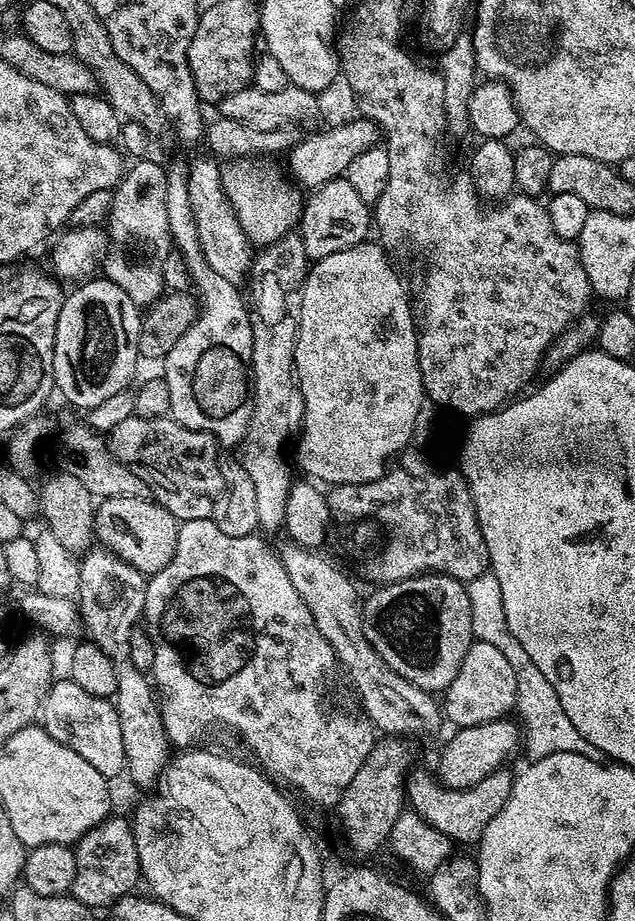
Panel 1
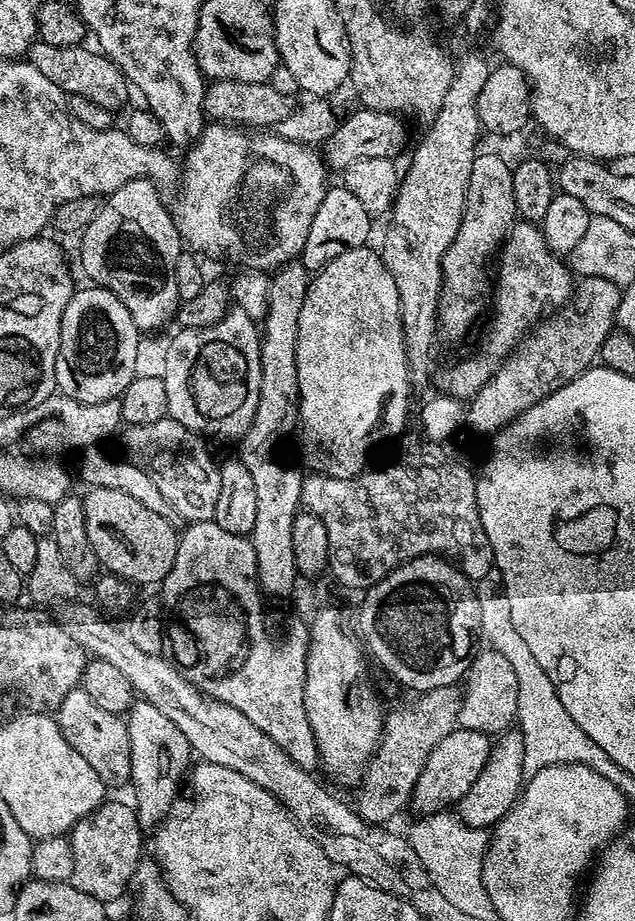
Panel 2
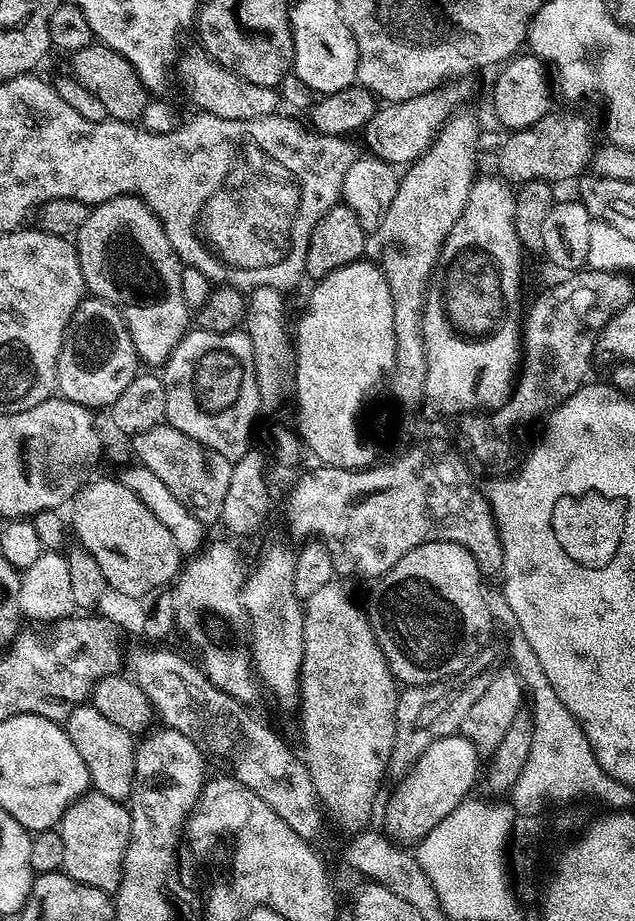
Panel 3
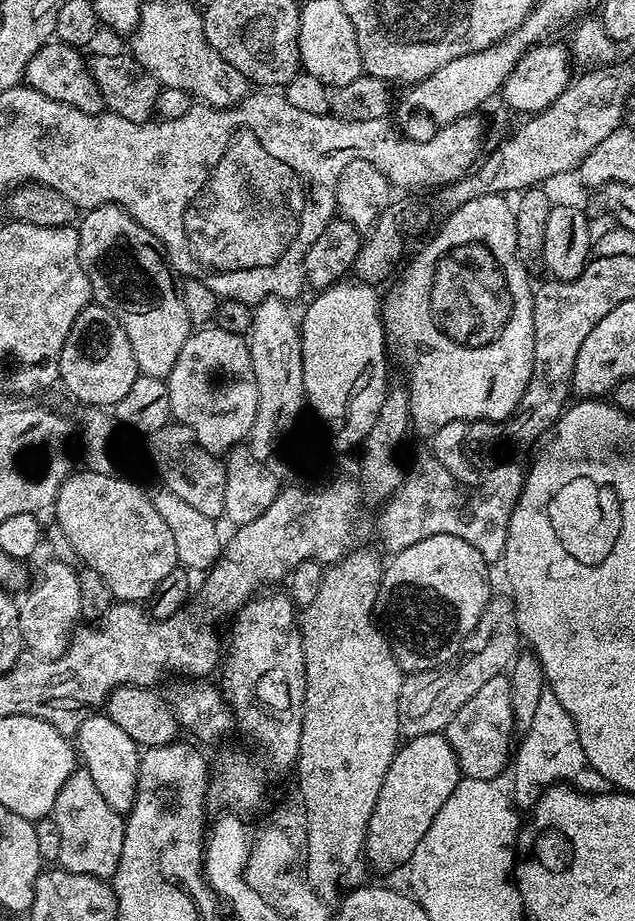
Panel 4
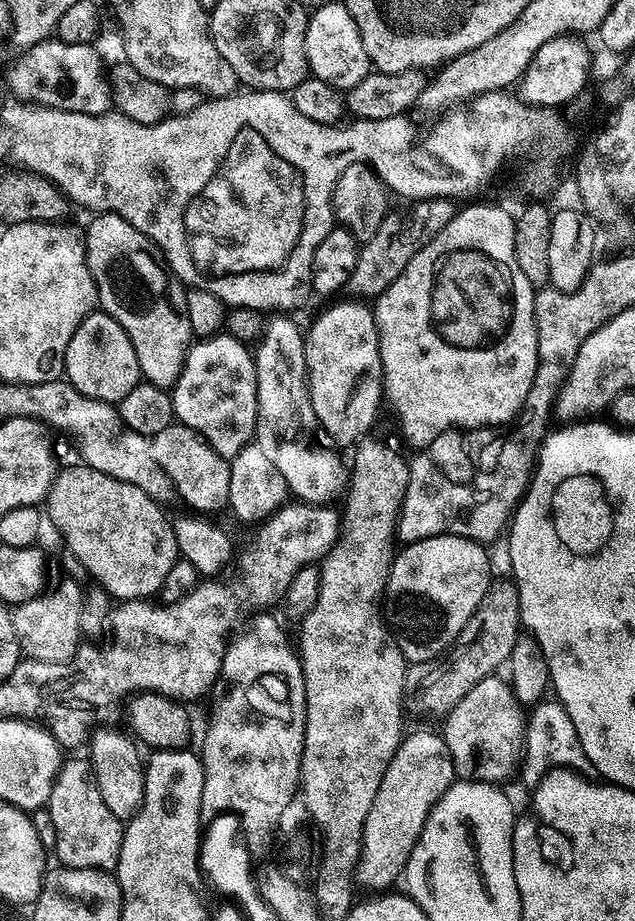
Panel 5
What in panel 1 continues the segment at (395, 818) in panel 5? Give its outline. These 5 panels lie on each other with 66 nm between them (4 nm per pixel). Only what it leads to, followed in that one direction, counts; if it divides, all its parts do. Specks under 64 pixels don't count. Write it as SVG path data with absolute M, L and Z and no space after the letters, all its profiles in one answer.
M512 718L482 722L453 733L452 741L440 752L438 779L445 788L469 788L482 782L482 778L507 765L508 758L522 748L522 728Z

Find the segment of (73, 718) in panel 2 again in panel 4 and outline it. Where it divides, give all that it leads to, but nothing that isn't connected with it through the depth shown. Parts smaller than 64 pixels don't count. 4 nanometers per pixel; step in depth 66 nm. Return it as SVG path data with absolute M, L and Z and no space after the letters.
M93 714L87 716L76 731L74 744L83 768L90 774L90 778L94 778L94 786L98 786L98 794L102 794L110 810L121 814L131 812L138 790L138 770L142 755L136 740L130 738L130 734L126 734L126 730L122 730L122 726L117 726L106 714Z

